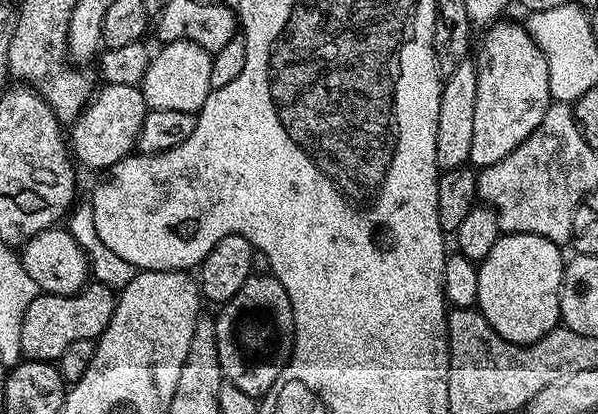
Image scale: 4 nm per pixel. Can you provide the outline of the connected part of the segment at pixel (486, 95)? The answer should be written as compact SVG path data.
M499 20L485 29L474 63L477 68L475 119L469 163L477 169L508 156L539 126L551 104L547 58L526 31L525 25Z

